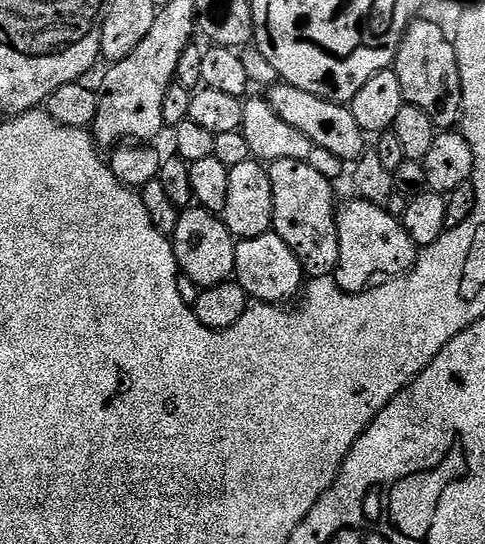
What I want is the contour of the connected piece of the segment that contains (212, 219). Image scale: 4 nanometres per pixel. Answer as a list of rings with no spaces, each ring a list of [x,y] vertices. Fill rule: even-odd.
[[[197,206],[181,209],[178,213],[172,243],[179,273],[192,278],[192,282],[196,282],[198,289],[223,284],[233,277],[236,238],[228,230],[226,221],[221,215]]]

